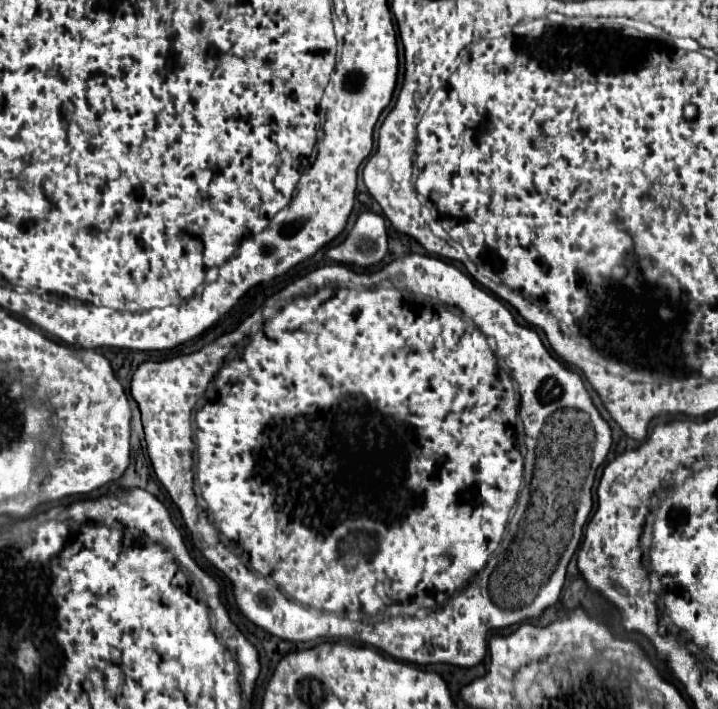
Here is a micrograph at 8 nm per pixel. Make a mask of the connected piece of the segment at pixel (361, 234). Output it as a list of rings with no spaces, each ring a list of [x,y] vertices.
[[[363,211],[353,229],[347,233],[345,241],[329,247],[327,257],[345,263],[345,265],[361,265],[371,267],[377,265],[387,253],[387,231],[385,219],[373,211]]]

